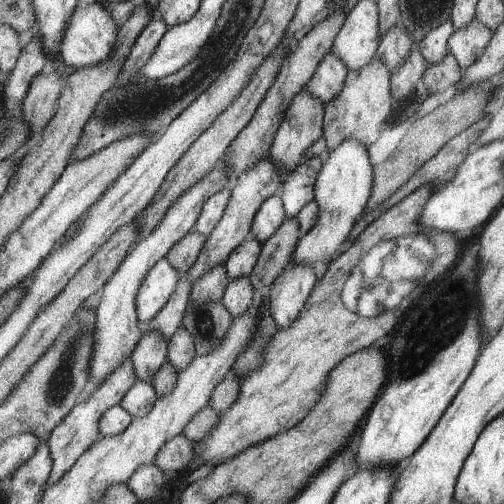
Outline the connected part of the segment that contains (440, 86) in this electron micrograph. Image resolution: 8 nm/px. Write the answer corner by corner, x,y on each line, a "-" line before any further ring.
449,54
439,64
430,64
429,70
425,72
423,84
429,95
436,95
443,92
447,87
457,86
463,78
463,70
457,58

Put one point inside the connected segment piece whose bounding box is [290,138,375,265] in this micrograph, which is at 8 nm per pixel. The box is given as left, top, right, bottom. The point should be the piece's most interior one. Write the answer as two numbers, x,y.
345,185

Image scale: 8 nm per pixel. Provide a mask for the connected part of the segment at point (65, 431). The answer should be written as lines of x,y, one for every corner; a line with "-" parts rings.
129,359
125,364
121,364
121,368
115,368
115,370
113,370
113,374
105,380
105,384
101,384
101,388
97,388
97,392
93,392
89,398
86,398
84,395
81,402
69,412
69,416
53,430
48,440
53,457
52,475
48,480
49,485
53,486
56,482
59,482
59,480
79,462
79,458
81,458
89,448
93,448
93,444
97,444
97,442
101,440
99,422
101,422
103,413
107,412
109,408
113,408
113,406
121,405
123,398
125,398
127,392
135,386
137,379
135,362

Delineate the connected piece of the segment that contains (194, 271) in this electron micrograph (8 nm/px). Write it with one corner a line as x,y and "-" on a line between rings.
269,156
263,158
261,164
257,164
257,168
251,168
249,172
243,172
238,176
238,183
233,189
232,199
229,202
228,210
225,211
225,216
221,218
221,222
217,224
212,235
208,236
197,264
186,274
186,279
191,282
192,287
201,280
201,276
207,276
209,272
213,272
213,268
227,264
229,256
251,235
253,221
265,200
269,200
271,196
280,193
283,180
286,180
285,174
277,174
277,168
275,168
273,161
269,160

